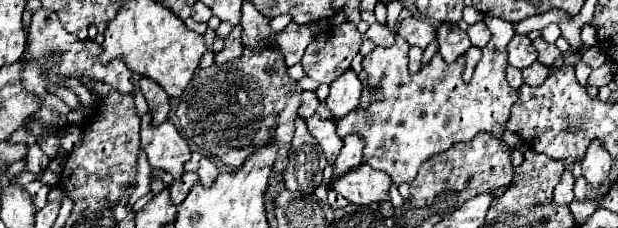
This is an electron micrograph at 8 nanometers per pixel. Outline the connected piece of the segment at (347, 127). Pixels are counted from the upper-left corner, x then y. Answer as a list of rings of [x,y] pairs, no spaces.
[[[485,18],[485,22],[487,22],[493,36],[491,36],[489,44],[483,48],[483,58],[478,62],[472,80],[467,84],[463,84],[463,80],[461,80],[465,56],[459,56],[455,62],[447,64],[445,60],[441,60],[439,54],[435,54],[425,68],[421,68],[415,74],[409,74],[408,51],[410,45],[399,35],[396,36],[395,43],[392,46],[378,46],[371,54],[367,54],[363,58],[362,66],[363,70],[369,74],[369,86],[371,88],[379,86],[385,96],[381,102],[371,102],[369,116],[361,114],[361,112],[359,114],[351,112],[343,120],[339,120],[337,132],[341,138],[351,134],[351,132],[359,132],[365,138],[365,148],[363,148],[363,162],[365,164],[387,172],[391,176],[391,180],[397,184],[399,182],[413,182],[421,164],[427,162],[437,152],[447,150],[451,144],[467,142],[477,132],[493,132],[495,136],[503,134],[503,126],[507,122],[509,108],[513,106],[513,102],[519,96],[517,90],[513,90],[505,78],[505,68],[507,68],[505,46],[511,42],[515,32],[513,32],[511,22],[505,22],[499,18]]]

